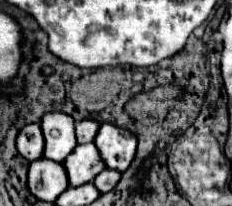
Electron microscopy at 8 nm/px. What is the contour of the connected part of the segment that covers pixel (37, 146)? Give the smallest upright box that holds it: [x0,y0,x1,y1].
[17,124,45,162]

